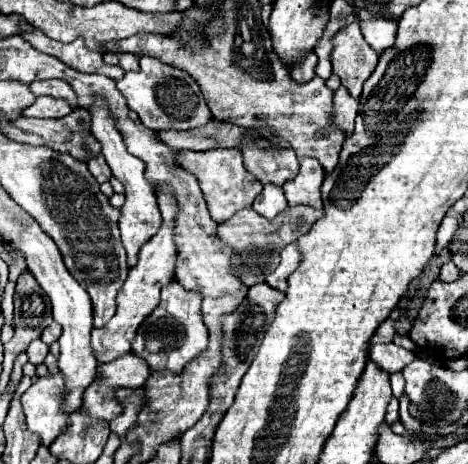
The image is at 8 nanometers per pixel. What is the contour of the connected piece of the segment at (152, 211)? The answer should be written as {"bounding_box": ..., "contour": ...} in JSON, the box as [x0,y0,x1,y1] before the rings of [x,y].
{"bounding_box":[88,96,162,268],"contour":[[[96,96],[92,106],[88,108],[88,112],[90,112],[90,132],[102,144],[102,154],[106,158],[106,164],[112,170],[112,176],[118,178],[126,186],[126,194],[124,194],[126,202],[120,208],[122,216],[118,220],[118,228],[120,228],[120,234],[122,234],[122,244],[124,244],[126,254],[128,254],[128,266],[132,268],[136,264],[136,260],[138,260],[136,256],[138,256],[140,246],[144,242],[148,242],[152,238],[152,234],[156,234],[160,224],[162,224],[160,210],[158,210],[158,204],[156,204],[156,194],[154,194],[154,188],[152,188],[150,180],[144,176],[146,164],[126,150],[124,138],[122,138],[120,130],[116,128],[118,120],[112,116],[106,100],[102,96]]]}

